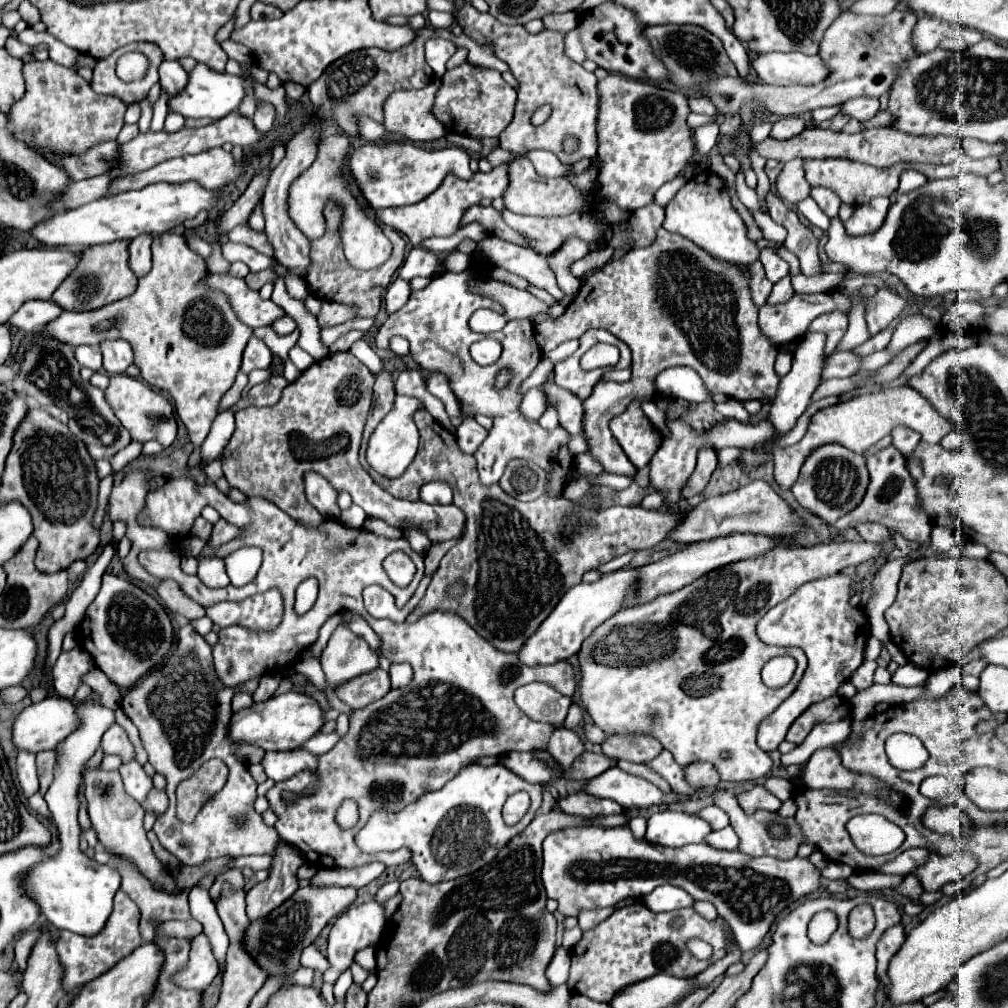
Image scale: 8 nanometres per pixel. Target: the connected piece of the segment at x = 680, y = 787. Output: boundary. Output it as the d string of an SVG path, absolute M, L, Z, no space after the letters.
M664 750L658 758L654 758L652 762L646 762L648 768L652 768L654 772L658 772L668 784L670 788L676 792L676 794L686 794L686 796L692 796L692 794L698 794L698 790L690 788L682 776L682 766L674 762L672 754L668 750Z

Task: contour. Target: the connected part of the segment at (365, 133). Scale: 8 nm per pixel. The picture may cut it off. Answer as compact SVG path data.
M367 116L358 117L359 135L369 142L381 142L385 138L383 124L378 124Z

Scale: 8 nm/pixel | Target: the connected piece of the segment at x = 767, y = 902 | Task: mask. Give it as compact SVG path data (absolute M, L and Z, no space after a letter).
M630 826L562 828L550 832L542 848L542 882L548 898L558 900L558 912L564 916L578 916L582 908L612 906L624 898L640 898L656 886L674 884L684 888L692 898L710 900L718 916L730 924L740 950L758 948L774 918L790 902L820 890L818 870L806 858L754 858L738 850L714 850L706 844L662 848L646 840L636 840Z

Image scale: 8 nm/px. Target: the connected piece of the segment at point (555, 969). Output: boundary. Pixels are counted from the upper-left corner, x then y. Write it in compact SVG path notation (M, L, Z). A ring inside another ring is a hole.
M558 946L554 952L554 958L550 960L546 968L546 978L552 986L564 984L568 980L568 968L570 968L570 952L564 946Z

